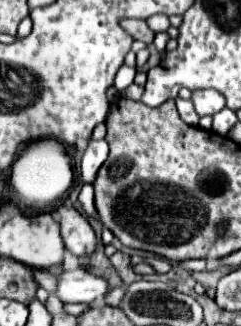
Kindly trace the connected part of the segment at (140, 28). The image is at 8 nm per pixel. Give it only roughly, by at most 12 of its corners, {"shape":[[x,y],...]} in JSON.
{"shape":[[124,19],[120,25],[134,39],[150,45],[150,33],[146,21]]}

